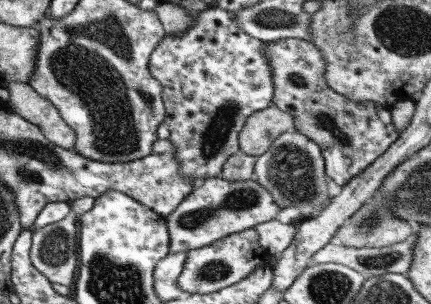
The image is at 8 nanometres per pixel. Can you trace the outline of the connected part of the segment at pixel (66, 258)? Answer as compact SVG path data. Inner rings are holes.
M50 202L43 207L30 228L33 231L30 259L33 266L51 283L57 282L68 287L74 284L78 270L77 218L72 213L70 203Z

